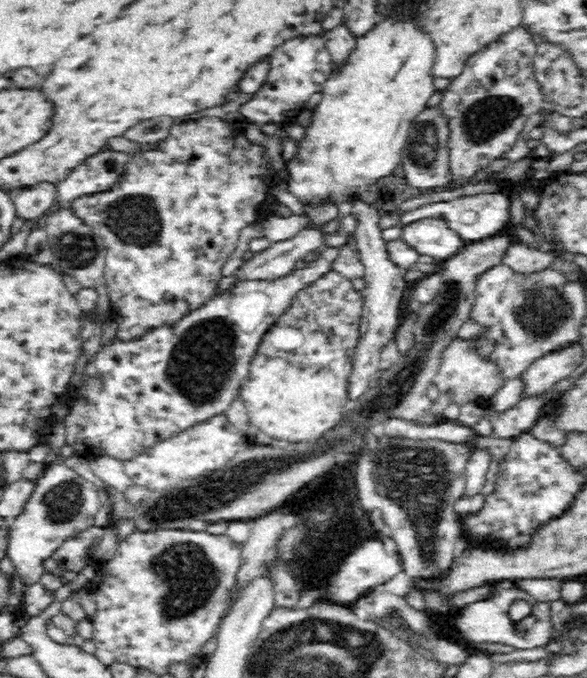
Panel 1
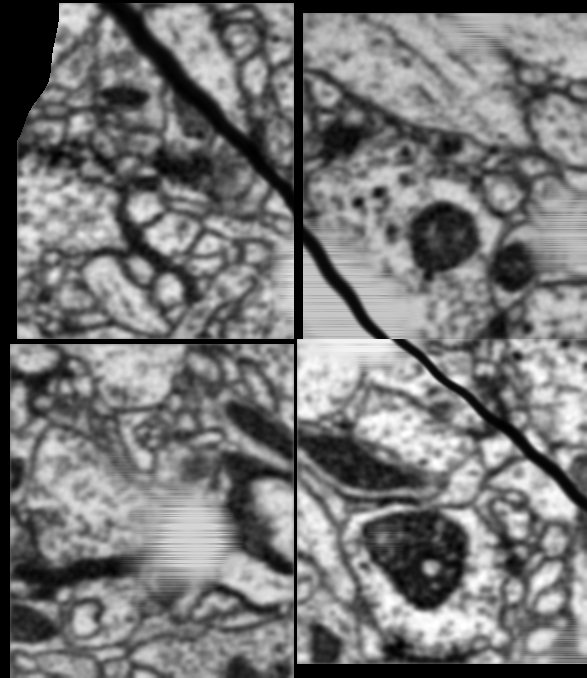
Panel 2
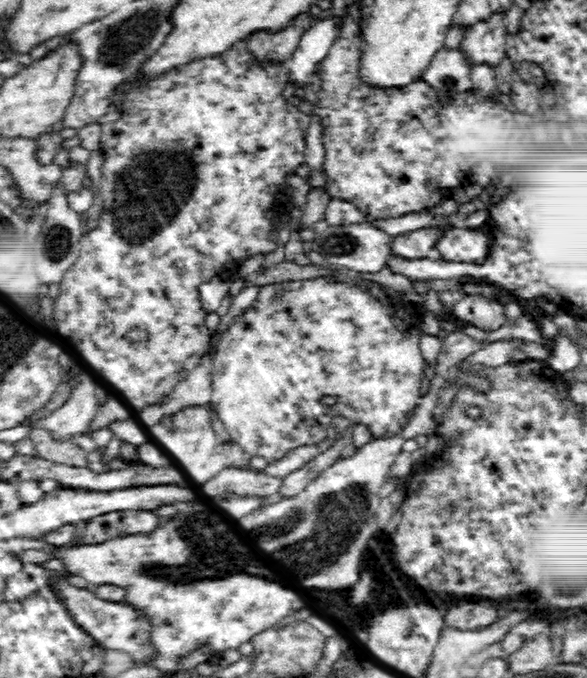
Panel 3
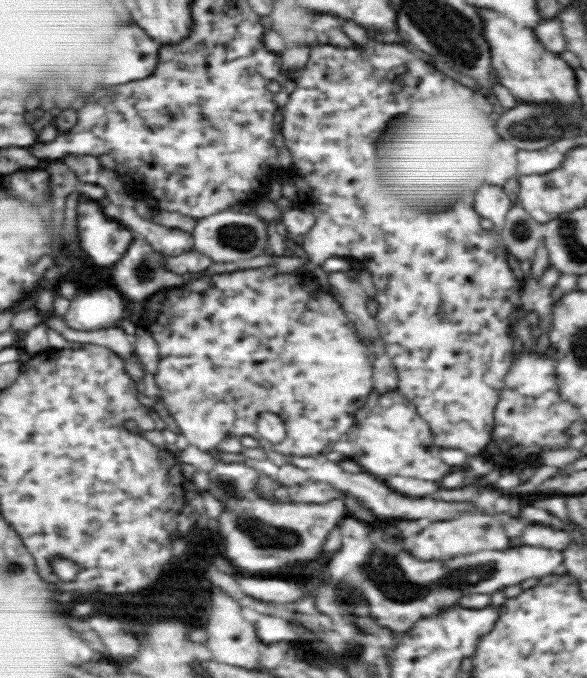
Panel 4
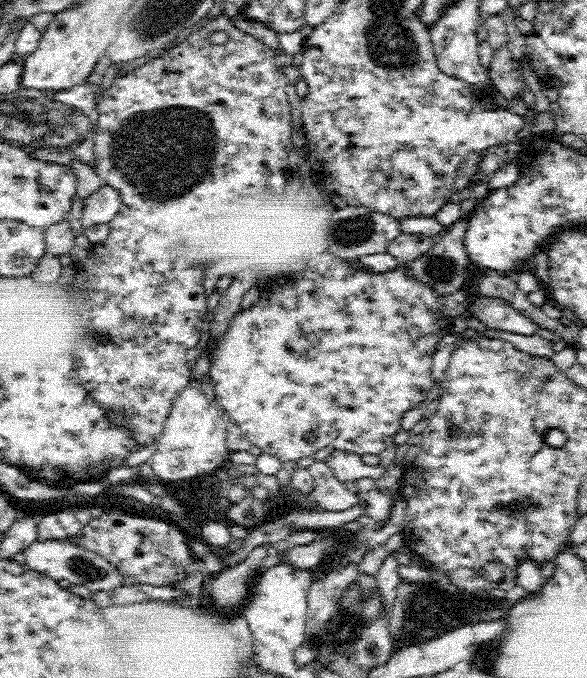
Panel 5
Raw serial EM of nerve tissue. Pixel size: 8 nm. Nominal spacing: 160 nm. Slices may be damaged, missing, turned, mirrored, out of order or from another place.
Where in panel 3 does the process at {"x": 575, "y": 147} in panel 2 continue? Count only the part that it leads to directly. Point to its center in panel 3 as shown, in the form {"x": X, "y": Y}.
{"x": 30, "y": 104}

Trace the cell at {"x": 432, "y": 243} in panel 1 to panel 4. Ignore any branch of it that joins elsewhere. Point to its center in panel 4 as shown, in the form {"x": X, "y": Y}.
{"x": 103, "y": 243}

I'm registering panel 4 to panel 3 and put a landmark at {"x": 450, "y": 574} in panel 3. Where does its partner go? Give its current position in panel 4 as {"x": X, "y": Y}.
{"x": 128, "y": 564}

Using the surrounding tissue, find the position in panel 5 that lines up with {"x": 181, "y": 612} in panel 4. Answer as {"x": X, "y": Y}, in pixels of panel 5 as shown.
{"x": 405, "y": 612}

